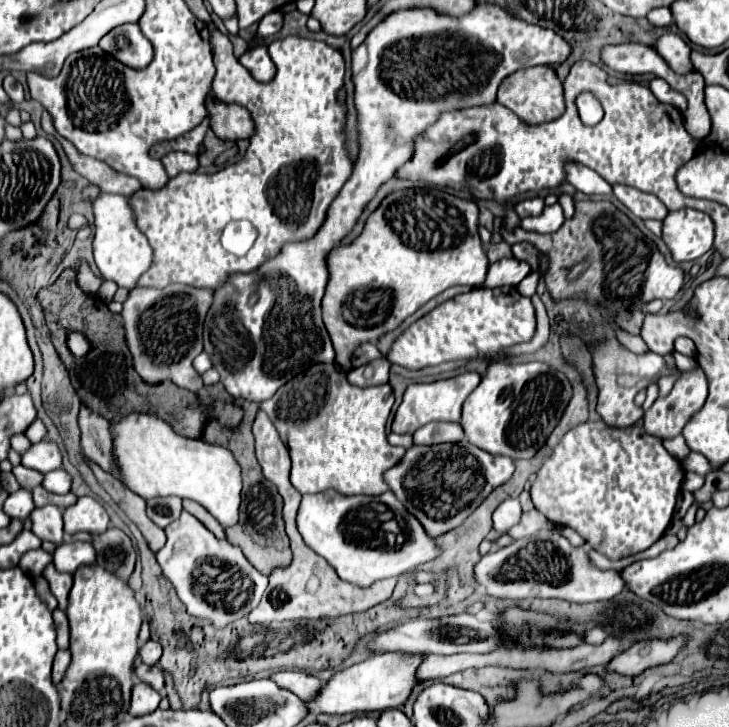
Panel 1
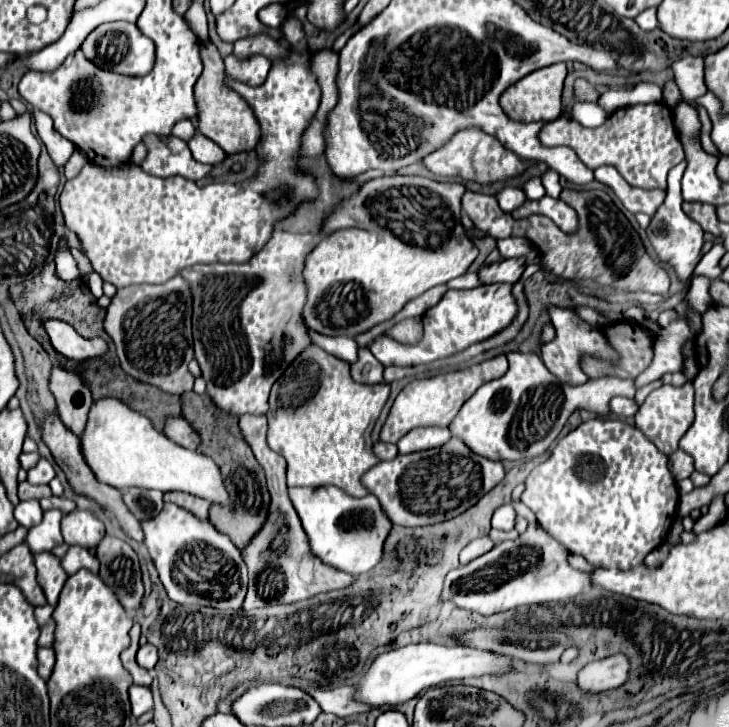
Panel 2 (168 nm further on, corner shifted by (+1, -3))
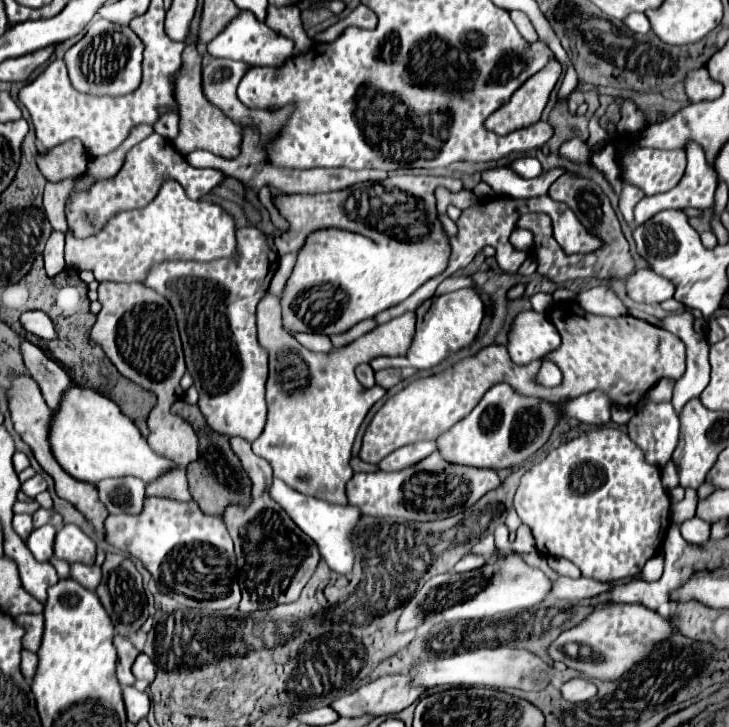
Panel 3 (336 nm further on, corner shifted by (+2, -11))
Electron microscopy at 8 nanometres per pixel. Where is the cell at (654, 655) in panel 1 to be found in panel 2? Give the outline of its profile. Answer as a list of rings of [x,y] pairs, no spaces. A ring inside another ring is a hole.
[[[615,654],[587,664],[579,672],[577,684],[589,692],[603,692],[625,684],[625,680],[629,680],[629,672],[631,672],[629,658],[625,654]]]

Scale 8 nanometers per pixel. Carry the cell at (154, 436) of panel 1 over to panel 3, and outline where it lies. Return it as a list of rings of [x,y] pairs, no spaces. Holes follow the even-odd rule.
[[[72,384],[62,396],[60,406],[52,412],[52,420],[48,424],[48,444],[56,462],[72,478],[96,484],[104,478],[130,474],[140,476],[148,484],[170,468],[176,468],[170,460],[148,448],[146,438],[134,422],[124,416],[110,398],[76,384]]]

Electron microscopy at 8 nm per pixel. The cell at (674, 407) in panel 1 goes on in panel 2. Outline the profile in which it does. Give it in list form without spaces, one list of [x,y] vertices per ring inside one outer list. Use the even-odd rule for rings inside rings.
[[[685,382],[683,386],[663,384],[655,392],[651,392],[647,400],[639,406],[639,412],[635,414],[635,426],[647,436],[647,440],[651,440],[661,452],[669,456],[679,448],[681,436],[689,430],[695,418],[693,406],[695,406],[695,388],[691,382]]]

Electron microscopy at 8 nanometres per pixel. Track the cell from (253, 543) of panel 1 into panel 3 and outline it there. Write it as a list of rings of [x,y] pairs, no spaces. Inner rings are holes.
[[[176,400],[172,404],[172,412],[178,414],[180,418],[184,418],[198,434],[198,454],[200,456],[196,462],[190,462],[186,466],[186,476],[188,476],[190,494],[196,500],[196,504],[200,506],[200,510],[214,514],[214,516],[222,516],[224,508],[232,502],[246,506],[250,500],[250,480],[248,480],[248,474],[242,470],[238,456],[232,452],[232,448],[228,444],[228,436],[214,432],[206,424],[202,412],[198,412],[198,406],[190,406],[184,400]]]

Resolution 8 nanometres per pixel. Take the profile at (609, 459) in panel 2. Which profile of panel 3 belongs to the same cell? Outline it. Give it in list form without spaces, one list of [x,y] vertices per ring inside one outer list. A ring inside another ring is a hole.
[[[608,426],[558,446],[544,460],[534,464],[520,480],[514,508],[522,524],[532,530],[538,552],[566,558],[582,570],[582,576],[600,582],[614,582],[640,574],[644,564],[656,556],[664,532],[670,526],[670,498],[662,488],[660,470],[644,460],[644,454],[636,450],[628,434]]]

